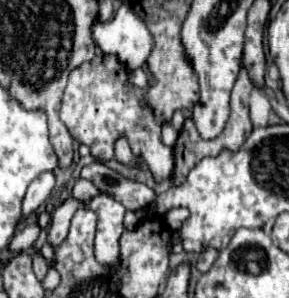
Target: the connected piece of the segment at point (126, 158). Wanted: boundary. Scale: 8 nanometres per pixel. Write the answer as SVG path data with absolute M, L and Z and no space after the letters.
M124 137L116 141L116 161L130 167L130 169L140 167L140 165L134 165L134 153L130 151L130 145L128 145L128 141Z

